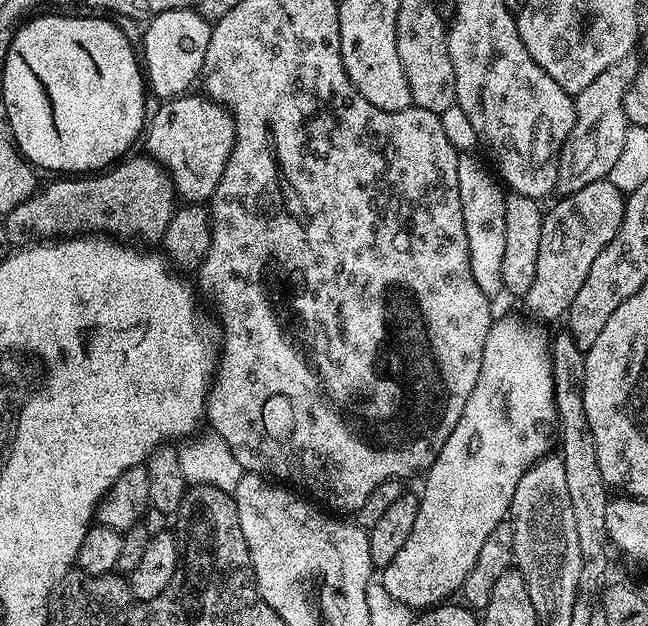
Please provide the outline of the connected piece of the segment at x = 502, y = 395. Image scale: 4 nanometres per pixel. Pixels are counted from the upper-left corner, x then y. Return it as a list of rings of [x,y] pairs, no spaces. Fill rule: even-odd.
[[[516,316],[493,319],[482,350],[478,382],[474,390],[470,390],[470,398],[466,398],[458,426],[450,430],[446,446],[442,446],[438,458],[426,469],[423,477],[428,488],[456,488],[456,500],[452,496],[425,495],[418,506],[418,518],[414,521],[414,530],[410,530],[410,538],[406,538],[394,562],[382,570],[386,590],[406,607],[413,610],[434,608],[463,589],[470,570],[474,570],[474,562],[478,562],[478,553],[482,551],[486,538],[490,538],[497,526],[505,523],[514,490],[518,490],[518,478],[522,478],[524,471],[549,451],[548,443],[554,440],[557,427],[549,343],[549,337],[544,337],[542,329],[527,328]]]

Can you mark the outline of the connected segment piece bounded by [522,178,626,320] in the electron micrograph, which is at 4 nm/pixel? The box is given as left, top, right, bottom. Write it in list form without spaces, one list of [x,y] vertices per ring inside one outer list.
[[[605,178],[559,198],[561,200],[544,213],[538,270],[534,274],[534,283],[522,298],[522,304],[546,320],[561,319],[567,313],[582,282],[586,282],[586,274],[590,274],[590,266],[594,266],[594,258],[606,250],[606,242],[610,242],[620,229],[626,196],[614,186],[614,182]]]

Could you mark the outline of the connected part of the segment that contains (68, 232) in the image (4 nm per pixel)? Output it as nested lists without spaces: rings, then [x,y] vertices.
[[[131,156],[95,174],[72,174],[67,178],[52,178],[45,188],[44,185],[37,187],[32,196],[14,206],[3,217],[2,226],[9,241],[32,242],[37,238],[63,238],[77,234],[111,234],[116,238],[141,236],[144,240],[163,241],[166,226],[170,226],[170,218],[178,207],[176,187],[172,185],[168,171],[151,156]]]

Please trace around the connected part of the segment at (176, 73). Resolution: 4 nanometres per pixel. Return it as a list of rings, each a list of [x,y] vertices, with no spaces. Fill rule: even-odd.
[[[191,7],[170,9],[151,17],[150,25],[144,32],[144,52],[142,48],[142,67],[152,92],[161,101],[173,96],[182,96],[189,91],[192,83],[204,71],[206,46],[210,46],[212,24],[199,11]]]

